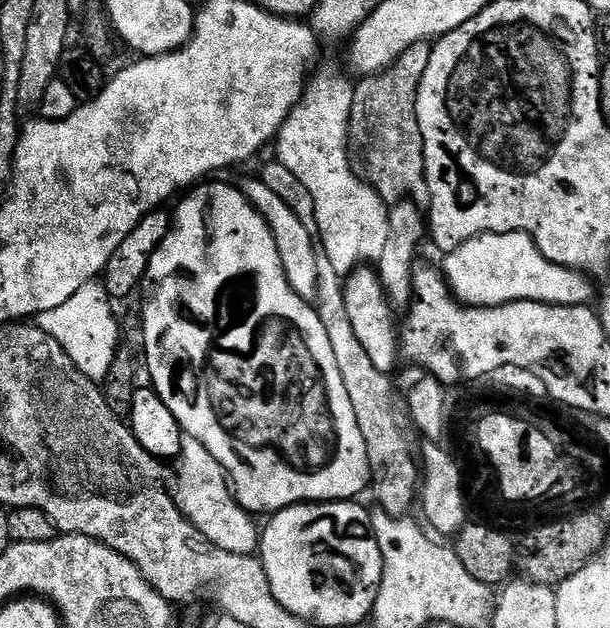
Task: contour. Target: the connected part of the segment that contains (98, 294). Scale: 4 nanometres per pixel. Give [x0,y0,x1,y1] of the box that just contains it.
[34,281,120,381]

